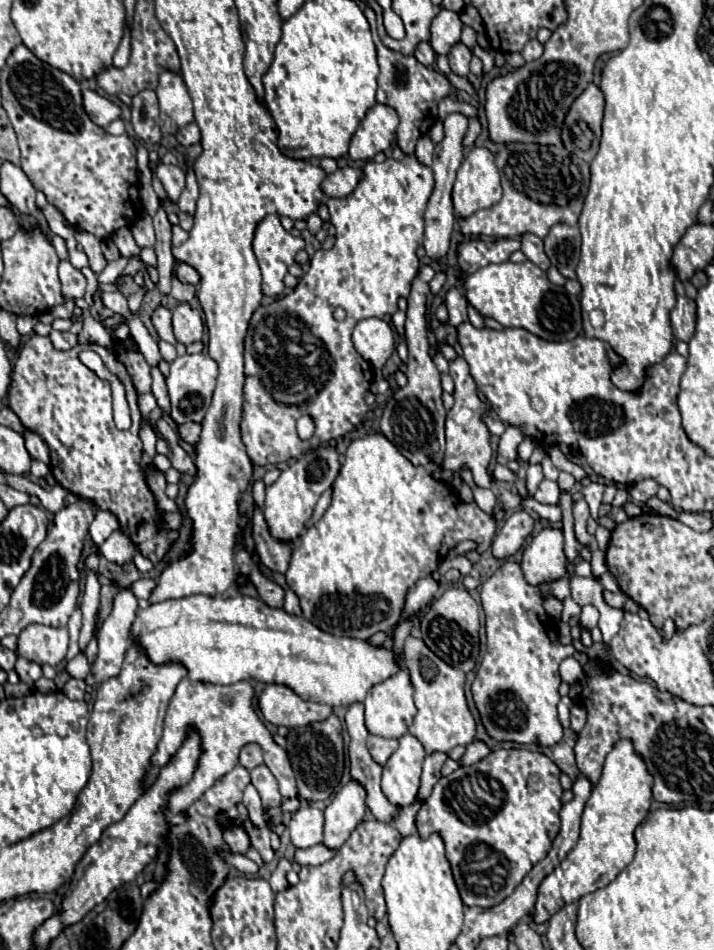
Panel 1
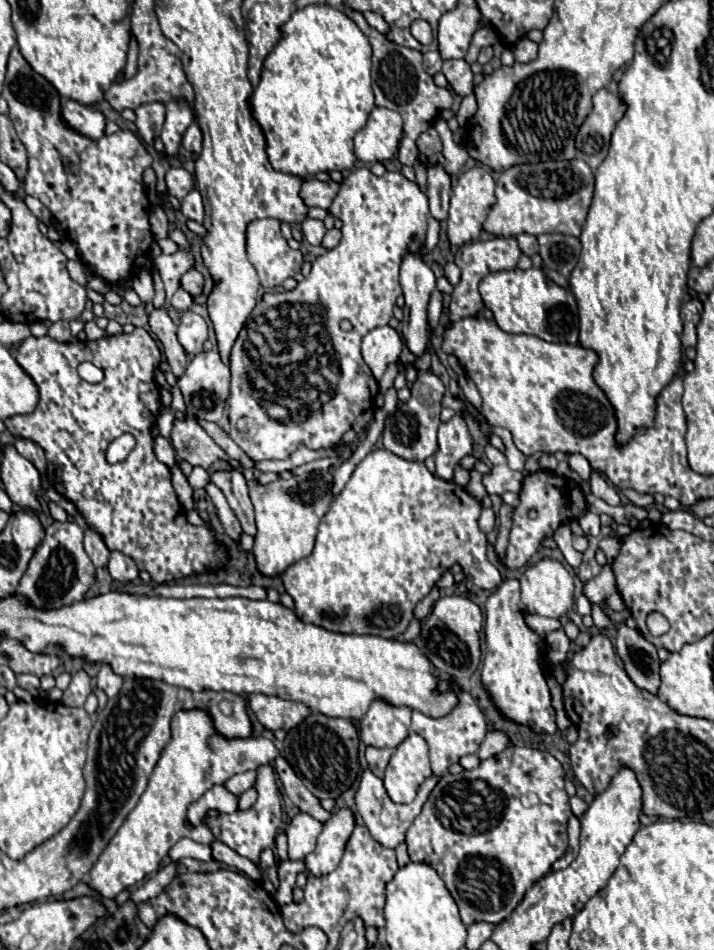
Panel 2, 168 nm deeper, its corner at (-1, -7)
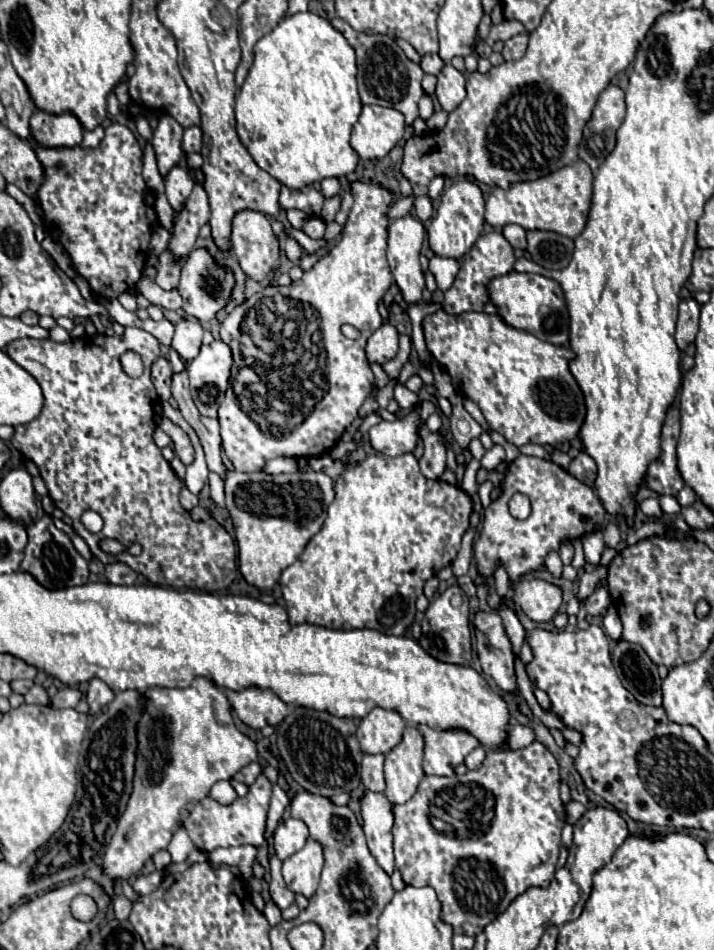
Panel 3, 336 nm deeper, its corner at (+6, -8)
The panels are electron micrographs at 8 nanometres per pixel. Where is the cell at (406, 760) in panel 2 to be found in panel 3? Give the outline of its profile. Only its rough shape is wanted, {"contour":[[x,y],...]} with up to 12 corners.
{"contour":[[407,725],[385,755],[385,797],[407,803],[423,779],[423,737]]}

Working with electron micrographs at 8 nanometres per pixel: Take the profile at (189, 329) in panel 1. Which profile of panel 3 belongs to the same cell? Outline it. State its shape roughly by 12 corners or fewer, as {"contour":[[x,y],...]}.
{"contour":[[197,319],[175,325],[171,347],[183,361],[199,355],[203,327]]}

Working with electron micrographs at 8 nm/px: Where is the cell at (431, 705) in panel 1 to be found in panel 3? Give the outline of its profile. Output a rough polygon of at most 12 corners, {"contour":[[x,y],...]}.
{"contour":[[417,725],[425,739],[425,775],[453,777],[479,747],[463,729]]}

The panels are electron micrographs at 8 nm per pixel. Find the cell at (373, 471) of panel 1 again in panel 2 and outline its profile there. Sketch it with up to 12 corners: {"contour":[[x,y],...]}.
{"contour":[[372,450],[282,574],[302,622],[400,636],[460,564],[480,502]]}

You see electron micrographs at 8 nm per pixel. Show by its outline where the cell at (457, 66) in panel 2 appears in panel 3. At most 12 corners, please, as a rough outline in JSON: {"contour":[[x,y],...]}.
{"contour":[[447,63],[437,75],[437,99],[453,111],[465,97],[465,75]]}

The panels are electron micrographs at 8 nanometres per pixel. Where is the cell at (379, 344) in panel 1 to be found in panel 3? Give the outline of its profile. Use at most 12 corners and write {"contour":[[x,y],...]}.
{"contour":[[381,325],[365,345],[369,363],[395,359],[399,333]]}

